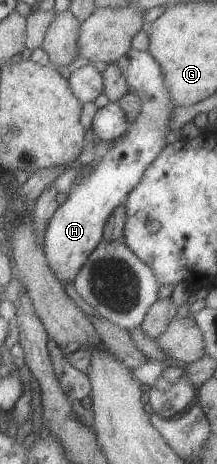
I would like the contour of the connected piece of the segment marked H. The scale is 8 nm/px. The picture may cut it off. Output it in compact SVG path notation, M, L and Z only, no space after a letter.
M130 47L120 58L116 60L117 67L123 74L130 90L136 93L141 100L141 109L135 120L128 124L128 128L120 140L108 150L100 152L102 158L98 164L92 166L89 174L67 193L66 200L58 205L58 208L52 213L48 224L43 232L43 253L49 271L55 276L55 279L63 286L73 284L74 277L78 274L80 267L86 262L88 255L93 248L103 239L103 226L107 216L117 207L123 204L127 199L129 192L139 182L142 173L147 164L150 164L160 149L166 144L164 137L167 134L166 124L170 112L174 108L169 99L169 92L164 86L163 76L158 63L148 54L148 51L139 51Z

